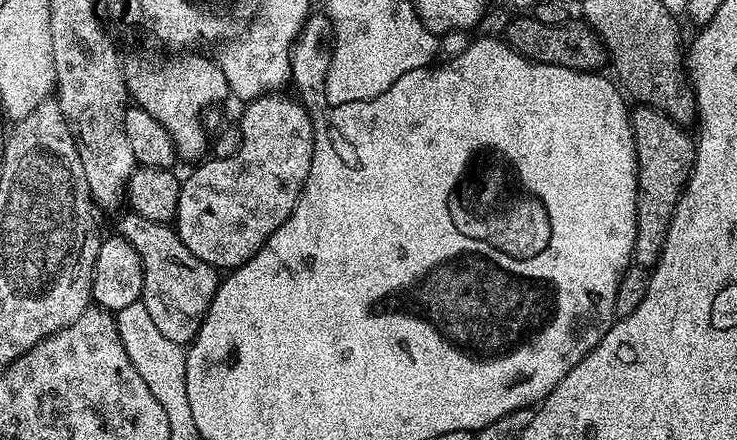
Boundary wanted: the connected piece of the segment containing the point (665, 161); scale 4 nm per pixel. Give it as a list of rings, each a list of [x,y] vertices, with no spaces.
[[[636,106],[631,109],[630,119],[632,121],[632,137],[636,143],[636,237],[634,238],[634,250],[632,251],[633,261],[639,267],[645,270],[651,270],[656,267],[656,263],[660,261],[660,255],[662,254],[662,246],[666,242],[666,234],[670,230],[670,222],[674,218],[674,210],[678,206],[680,201],[680,195],[684,193],[684,185],[686,183],[686,173],[690,168],[689,157],[684,157],[684,147],[689,147],[690,136],[688,136],[679,125],[673,123],[672,120],[668,119],[667,116],[662,115],[660,112],[656,111],[654,108],[645,108],[643,106]]]

